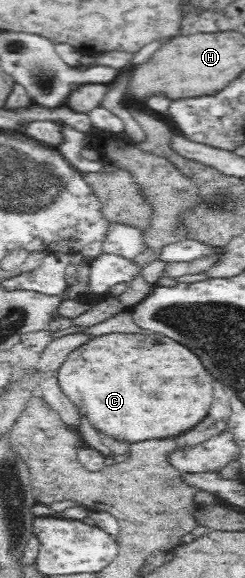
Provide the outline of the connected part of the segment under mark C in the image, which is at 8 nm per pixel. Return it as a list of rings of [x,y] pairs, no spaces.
[[[107,333],[93,336],[85,345],[68,353],[54,374],[63,393],[95,429],[129,442],[151,437],[175,437],[191,429],[207,415],[211,399],[211,381],[199,357],[193,355],[185,345],[157,333]]]

